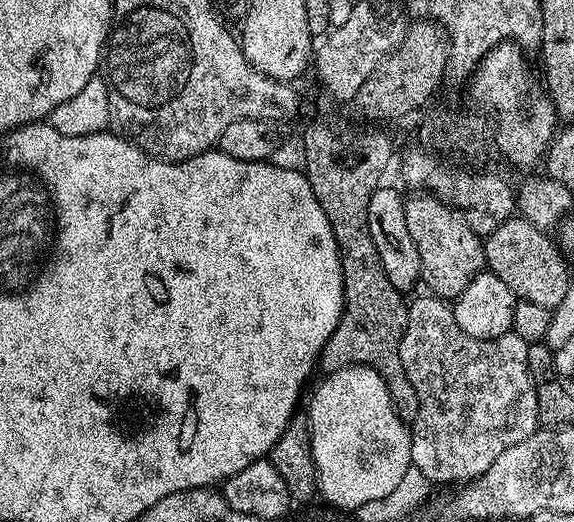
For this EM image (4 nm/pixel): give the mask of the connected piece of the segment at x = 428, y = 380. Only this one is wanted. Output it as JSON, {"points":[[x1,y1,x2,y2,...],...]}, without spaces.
{"points":[[422,293,419,299,410,299,406,308,406,328,400,341,402,371,412,381,416,397,420,397,420,413,416,413,410,427,410,462,424,473,431,484,465,484,477,479,512,445,520,445,529,435,539,430,536,389,528,369,530,344,513,333,495,339,468,337,456,325,454,308,447,300]]}

